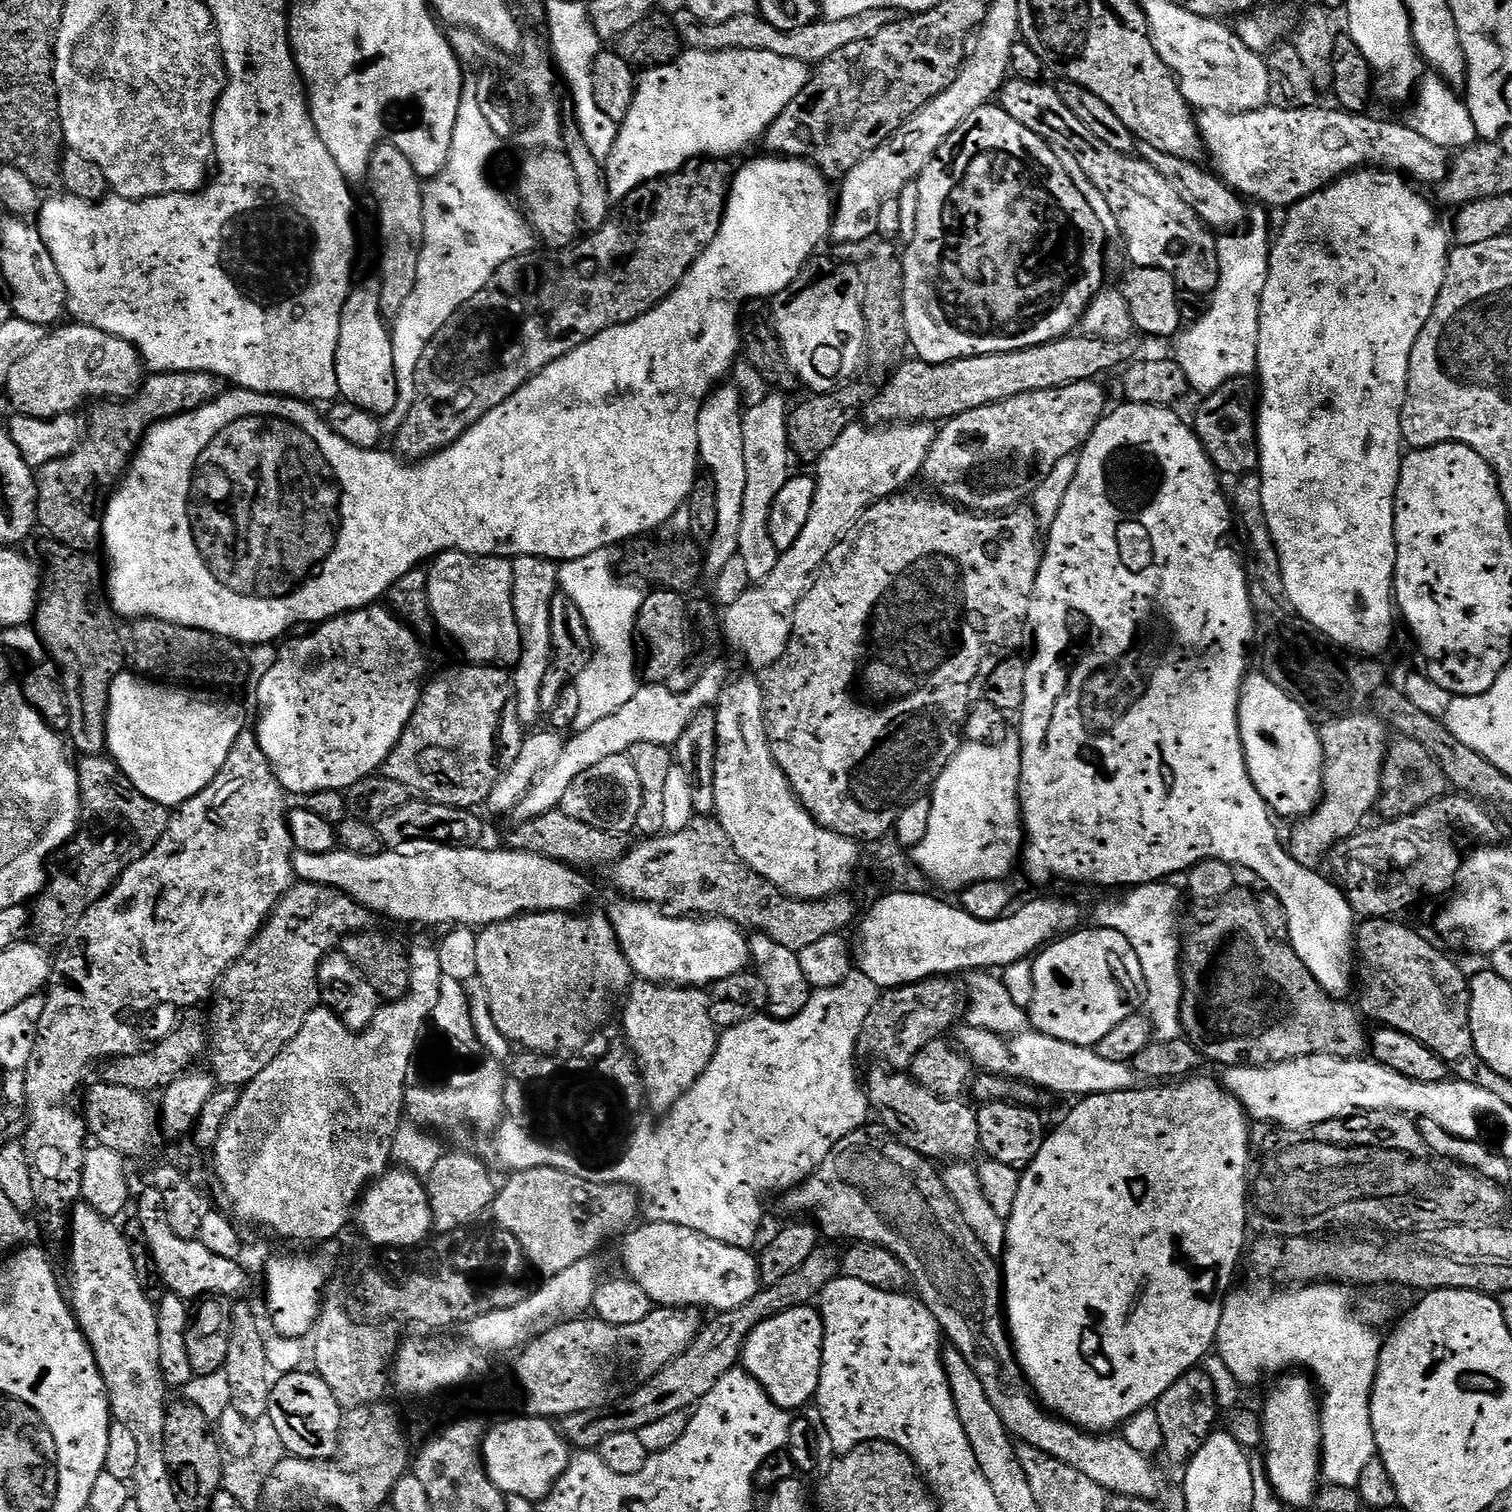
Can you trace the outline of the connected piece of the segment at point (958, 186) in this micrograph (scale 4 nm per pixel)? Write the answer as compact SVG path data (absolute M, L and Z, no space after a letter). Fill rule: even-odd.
M985 106L974 110L946 142L936 151L936 158L924 167L924 173L918 178L920 201L918 202L917 230L914 238L903 249L904 279L907 284L907 299L910 301L908 312L908 342L911 351L927 364L948 364L952 360L961 360L971 356L989 356L1021 352L1039 344L1049 344L1052 340L1069 335L1072 328L1084 319L1084 312L1097 292L1105 287L1104 281L1104 236L1106 229L1100 225L1090 202L1074 186L1070 174L1062 166L1058 154L1046 150L1049 141L1041 133L1026 130L1022 122L1014 122L1010 114L999 106Z

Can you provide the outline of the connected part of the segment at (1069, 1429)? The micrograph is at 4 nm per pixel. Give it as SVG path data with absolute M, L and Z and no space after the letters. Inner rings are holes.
M865 1126L854 1130L854 1134L846 1134L846 1138L842 1138L842 1142L830 1150L815 1174L803 1184L783 1193L785 1210L807 1214L818 1225L819 1231L833 1241L840 1242L845 1236L848 1242L877 1244L890 1250L890 1254L902 1262L914 1288L916 1284L915 1291L920 1303L928 1307L930 1314L934 1314L947 1343L956 1347L966 1362L970 1362L970 1370L974 1370L982 1386L986 1386L986 1398L990 1398L994 1410L998 1410L998 1418L1002 1418L1002 1426L1006 1426L1013 1441L1034 1446L1058 1458L1058 1462L1074 1466L1078 1474L1086 1474L1090 1482L1098 1482L1098 1486L1102 1486L1112 1496L1155 1501L1161 1492L1160 1476L1152 1465L1153 1461L1134 1450L1134 1446L1130 1446L1123 1435L1085 1432L1083 1428L1077 1428L1070 1421L1062 1420L1042 1407L1012 1348L1012 1337L1008 1334L1004 1311L1001 1265L984 1249L982 1242L978 1242L974 1230L966 1226L966 1218L962 1218L954 1198L950 1198L937 1165L898 1142L888 1133L887 1128L872 1127Z

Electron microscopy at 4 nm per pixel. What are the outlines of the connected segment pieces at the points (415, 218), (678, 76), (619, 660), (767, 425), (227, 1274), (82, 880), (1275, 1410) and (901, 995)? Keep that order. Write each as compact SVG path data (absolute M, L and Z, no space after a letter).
M392 142L377 145L372 154L368 178L372 180L382 240L380 297L392 300L392 304L400 302L404 305L417 280L420 247L424 239L423 187L410 160Z
M688 50L676 59L675 64L661 64L641 71L636 81L634 102L630 106L626 118L619 121L613 152L610 154L606 167L603 169L603 177L607 180L609 186L610 200L612 202L623 202L635 188L641 188L643 184L648 184L651 180L657 180L660 176L668 176L672 172L679 172L681 168L686 168L689 164L699 161L701 158L732 156L735 152L742 151L747 144L752 144L755 140L757 143L763 137L764 133L767 132L768 127L786 110L786 106L790 106L790 102L794 102L794 98L798 98L798 94L802 94L809 75L809 65L803 64L802 61L795 60L794 58L782 58L778 54L770 54L762 50L726 50L725 52Z
M603 548L594 554L586 554L586 558L565 560L559 565L559 591L574 598L578 610L582 610L582 618L586 618L594 645L591 662L574 681L576 732L586 730L594 726L594 722L602 722L602 718L610 718L610 714L622 710L622 706L634 698L638 687L638 648L634 641L637 639L636 619L645 593L616 577L614 553L612 548Z
M772 392L761 402L750 410L746 410L742 424L742 442L745 451L746 463L746 491L742 508L741 537L739 538L739 556L743 559L751 583L757 584L767 578L777 566L781 549L775 546L774 540L769 536L770 506L774 504L775 498L790 475L790 462L792 463L792 451L788 446L788 413L787 400L781 393Z
M151 1186L145 1188L145 1192L140 1196L140 1205L136 1208L137 1214L140 1215L138 1226L144 1231L144 1241L148 1243L148 1249L156 1263L160 1284L167 1291L178 1294L189 1302L217 1294L236 1298L239 1297L236 1296L239 1292L246 1291L248 1276L244 1273L243 1263L221 1258L218 1254L210 1254L210 1250L202 1246L199 1238L178 1238L166 1218L166 1205L162 1203L162 1194L158 1194L158 1190Z
M80 756L76 764L76 773L80 775L80 819L81 823L74 839L67 845L64 856L64 869L49 879L45 889L35 897L34 924L52 936L63 938L94 906L103 900L116 885L120 875L134 862L138 862L162 838L170 819L169 809L155 804L146 794L139 792L126 778L126 774L117 766L116 761L104 756Z
M1288 1374L1284 1380L1268 1396L1262 1412L1262 1449L1264 1448L1264 1464L1268 1467L1268 1480L1276 1491L1276 1496L1284 1504L1292 1508L1304 1508L1313 1503L1322 1483L1320 1466L1320 1404L1318 1392L1307 1379L1299 1380L1299 1375Z
M933 978L881 991L874 1010L862 1022L859 1055L873 1056L876 1062L883 1062L892 1070L907 1069L930 1041L941 1039L957 1027L966 1008L966 996L952 982L948 978Z

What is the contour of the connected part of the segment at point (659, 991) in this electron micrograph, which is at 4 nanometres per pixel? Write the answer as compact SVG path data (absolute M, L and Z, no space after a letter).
M637 979L626 993L626 999L622 1004L622 1012L624 1008L624 1032L626 1034L624 1036L626 1037L627 1044L631 1048L632 1055L635 1056L639 1064L640 1073L644 1078L644 1088L647 1092L647 1107L649 1109L652 1107L653 1110L656 1111L656 1114L663 1114L670 1111L674 1106L674 1102L678 1102L678 1098L682 1098L682 1094L686 1094L686 1090L690 1090L690 1086L694 1086L694 1082L698 1082L698 1078L702 1078L706 1066L710 1066L710 1058L714 1058L718 1029L714 1018L710 1018L710 1002L708 1001L708 997L709 993L699 988L681 988L679 986L669 986L666 984L653 984L650 980L641 979Z

